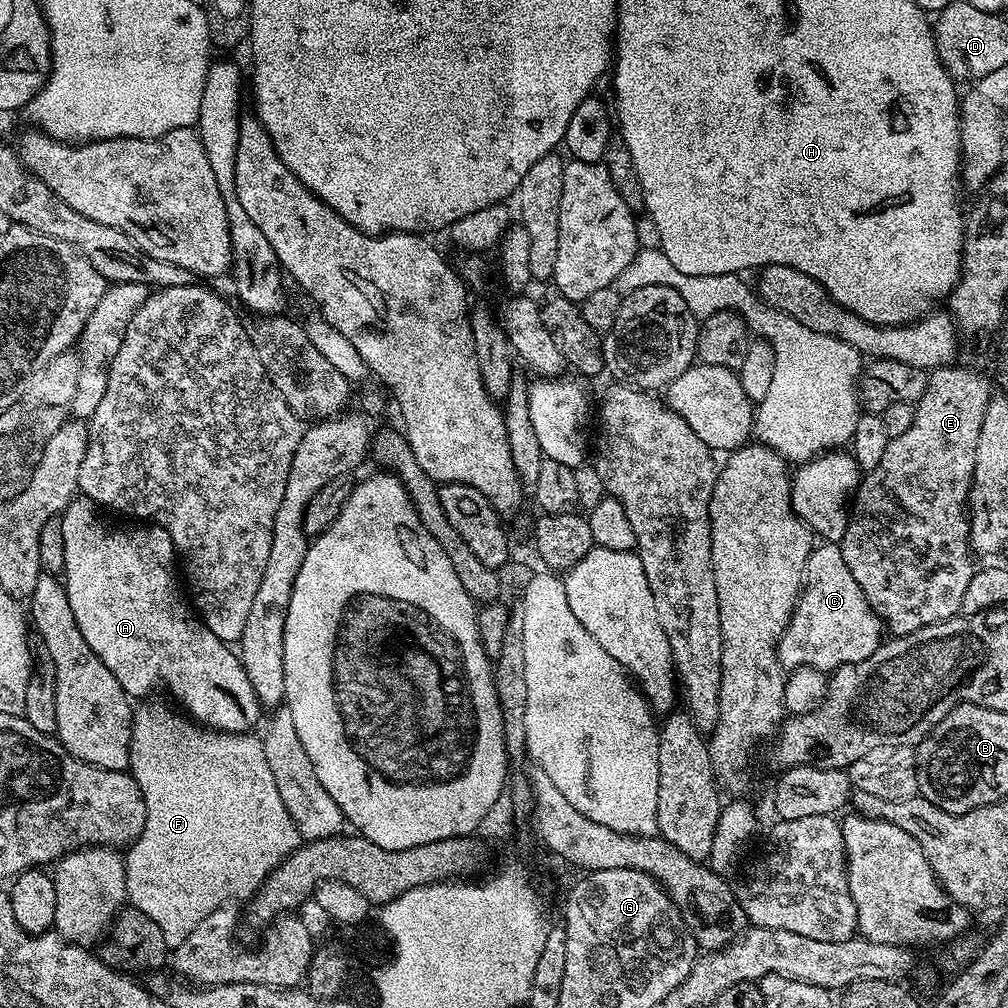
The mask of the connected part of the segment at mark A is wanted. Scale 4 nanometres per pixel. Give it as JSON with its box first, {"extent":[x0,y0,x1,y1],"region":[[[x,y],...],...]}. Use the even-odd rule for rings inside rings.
{"extent":[58,494,262,734],"region":[[[80,494],[64,507],[63,512],[61,512],[58,517],[58,523],[60,523],[58,543],[60,543],[62,550],[64,551],[64,567],[62,569],[64,594],[70,604],[74,622],[76,623],[82,638],[86,640],[86,646],[90,646],[92,653],[106,666],[106,670],[108,670],[112,677],[120,683],[120,687],[124,689],[129,697],[148,696],[155,688],[169,688],[169,690],[172,691],[173,698],[189,712],[187,715],[191,717],[197,725],[219,733],[244,734],[249,730],[252,730],[252,727],[256,724],[256,719],[262,715],[262,709],[259,702],[256,700],[254,688],[250,686],[250,678],[246,678],[246,670],[240,665],[239,655],[234,654],[233,649],[229,647],[229,645],[224,644],[218,638],[214,638],[214,634],[210,634],[210,630],[206,627],[204,621],[197,618],[190,611],[186,600],[186,605],[184,605],[184,600],[180,597],[179,590],[176,589],[176,576],[172,573],[174,545],[171,536],[159,526],[140,526],[144,528],[111,528],[111,526],[96,512],[99,512],[97,505],[93,504],[87,496]]]}

